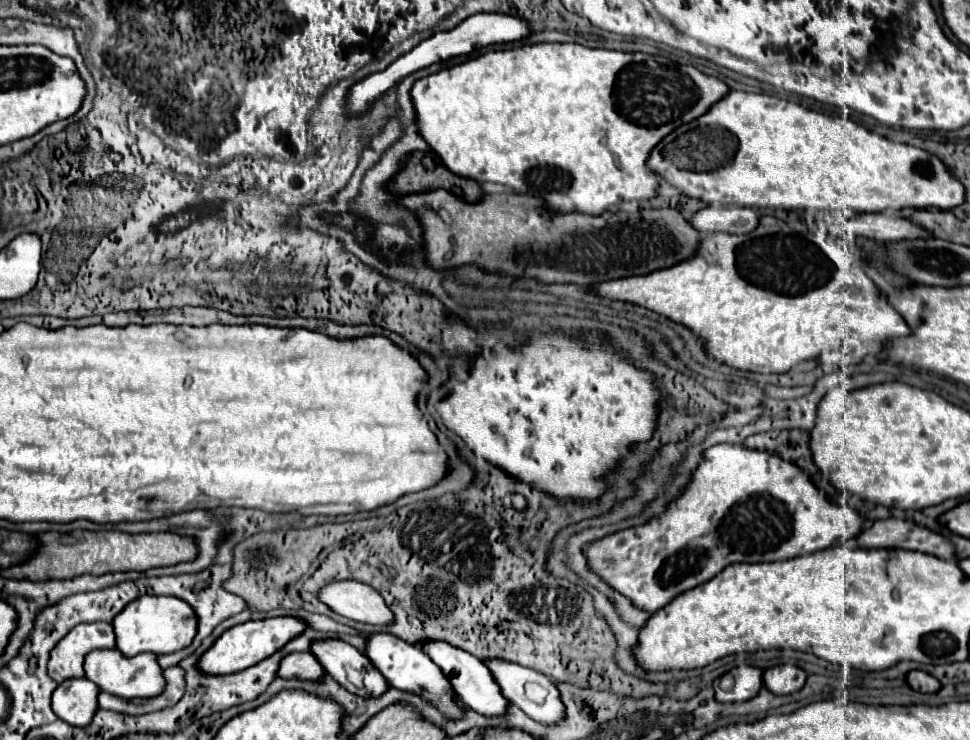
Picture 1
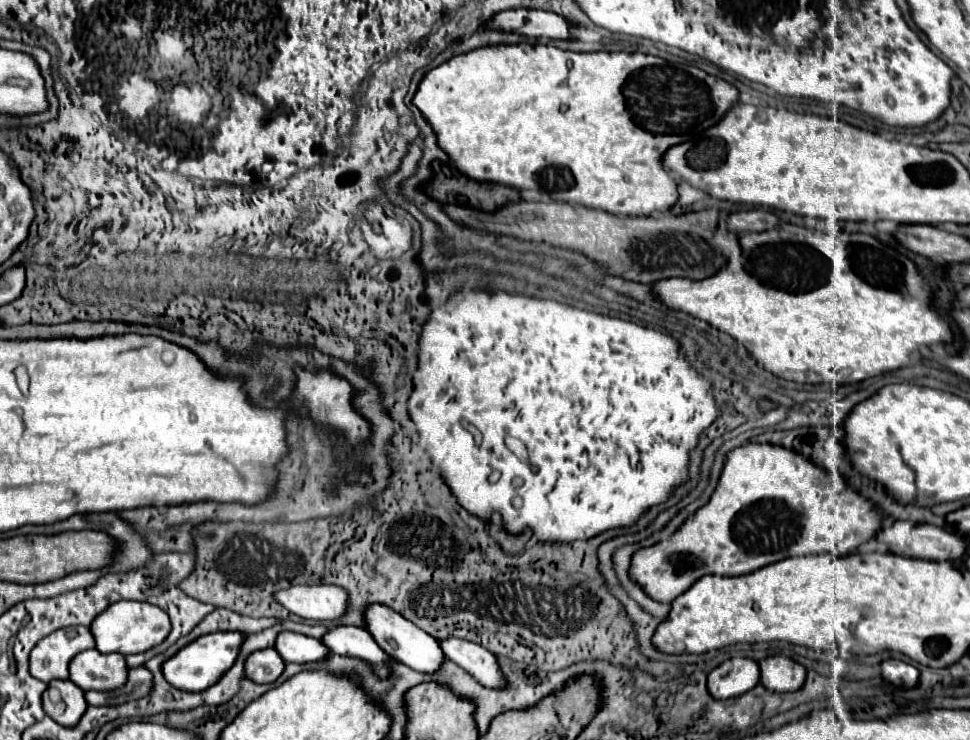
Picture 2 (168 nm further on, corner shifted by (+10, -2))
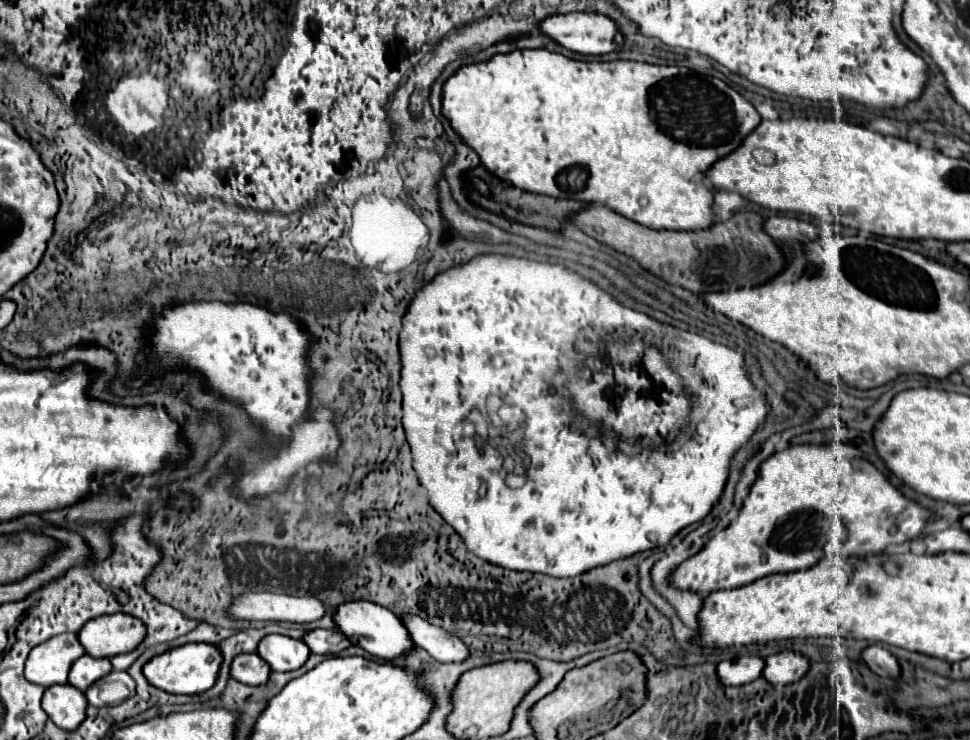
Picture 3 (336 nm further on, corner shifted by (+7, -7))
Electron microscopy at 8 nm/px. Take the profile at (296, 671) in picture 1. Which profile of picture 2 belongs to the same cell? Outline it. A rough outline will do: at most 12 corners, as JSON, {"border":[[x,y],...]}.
{"border":[[275,648],[253,652],[245,676],[259,684],[275,682],[285,662]]}

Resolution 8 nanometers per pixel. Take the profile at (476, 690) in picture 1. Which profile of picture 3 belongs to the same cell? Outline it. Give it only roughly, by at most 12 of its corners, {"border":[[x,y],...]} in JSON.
{"border":[[370,601],[332,615],[352,645],[382,659],[414,647],[396,615]]}

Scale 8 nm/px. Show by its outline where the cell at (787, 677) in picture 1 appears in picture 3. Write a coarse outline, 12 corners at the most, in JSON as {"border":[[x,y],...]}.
{"border":[[782,651],[766,659],[764,677],[772,685],[804,677],[810,659]]}

